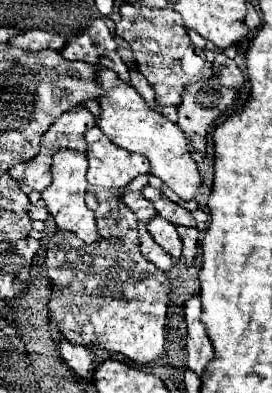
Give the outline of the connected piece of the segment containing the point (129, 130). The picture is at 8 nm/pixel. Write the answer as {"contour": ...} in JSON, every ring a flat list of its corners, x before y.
{"contour":[[99,68,97,80,103,84,105,96,99,100,101,104,101,116,97,120,97,126,103,130,103,134,117,146,137,152,149,158,151,162,151,174,159,176,181,200,191,200,197,196,203,178,197,168,197,162,191,156,191,142,181,132,181,128,173,122,169,122,161,112,151,110,149,104,143,100,143,96,129,84,119,80,119,76,113,70]]}

